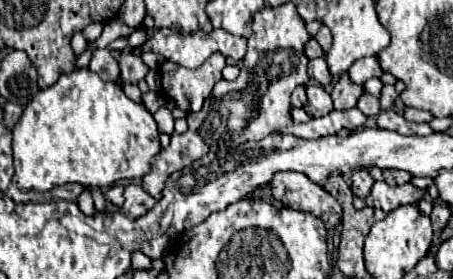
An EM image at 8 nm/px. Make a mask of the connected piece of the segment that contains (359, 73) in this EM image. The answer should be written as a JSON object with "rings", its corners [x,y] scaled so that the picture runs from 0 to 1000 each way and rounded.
{"rings":[[[797,208],[797,215],[788,215],[770,251],[766,251],[766,272],[775,280],[775,294],[779,301],[788,301],[788,308],[801,308],[815,280],[841,280],[841,265],[845,265],[845,251],[837,244],[837,222],[832,222],[832,208]]]}

